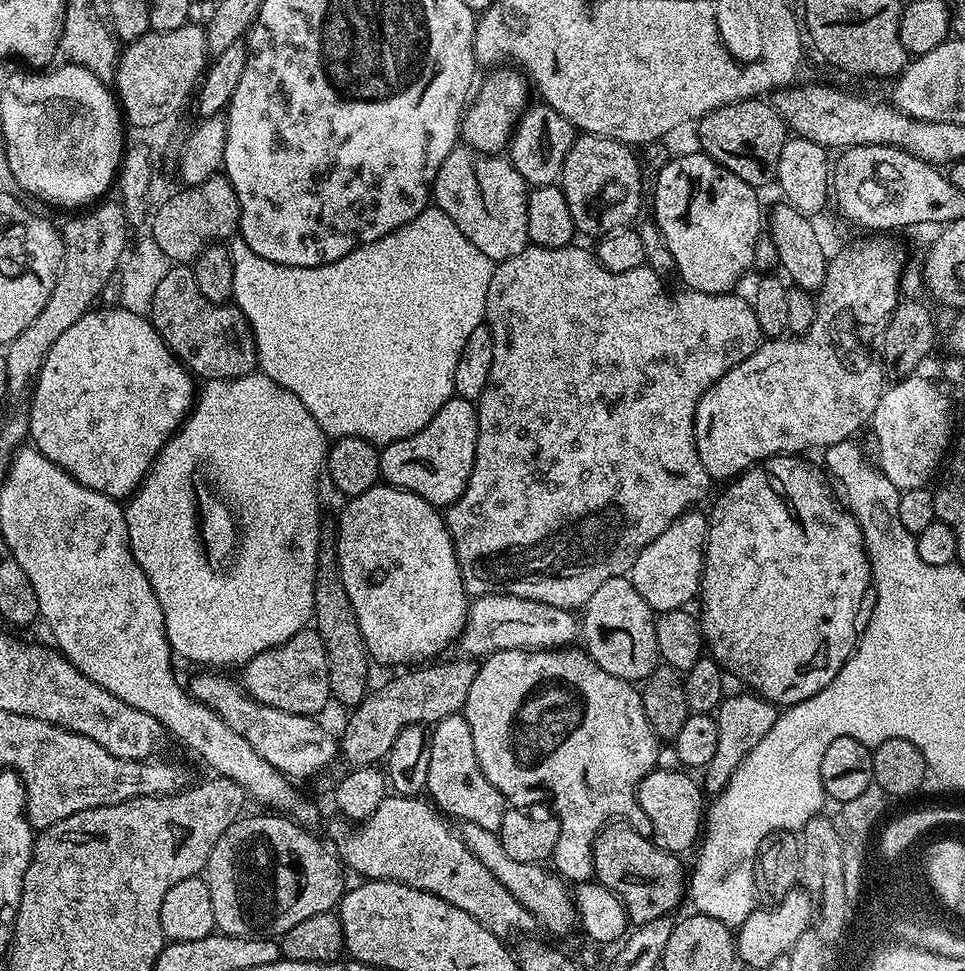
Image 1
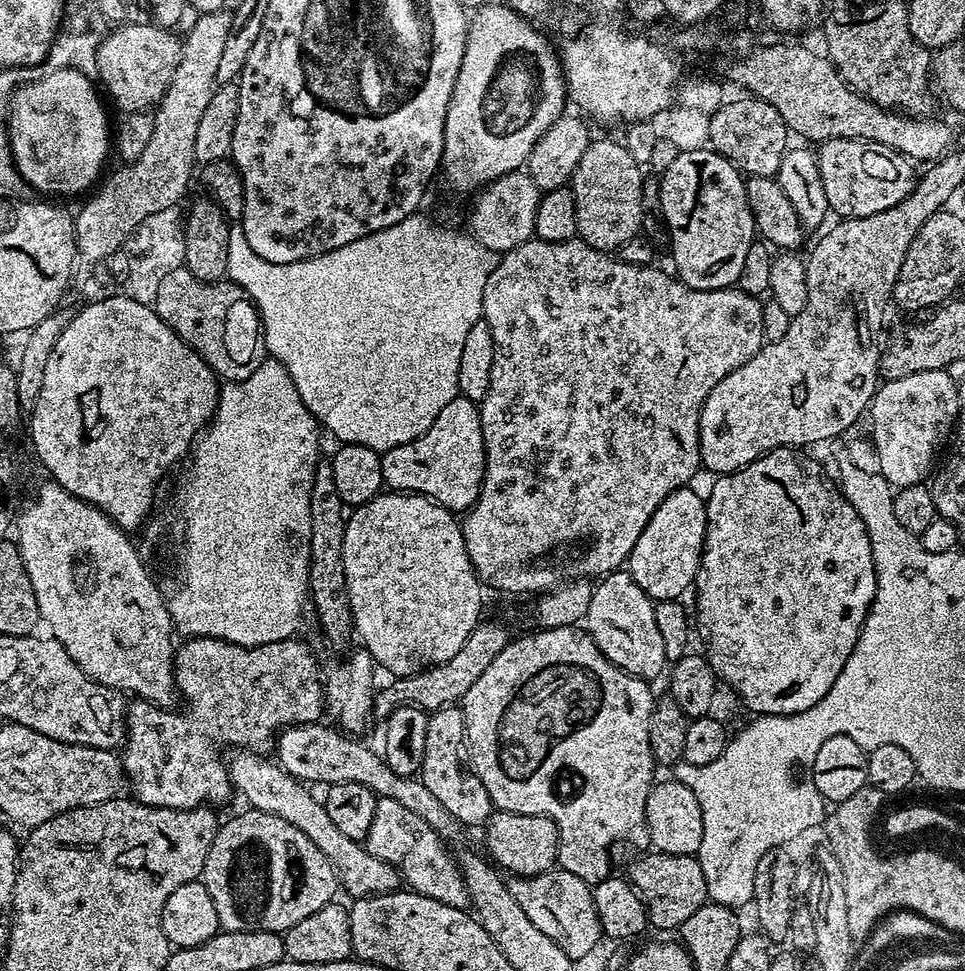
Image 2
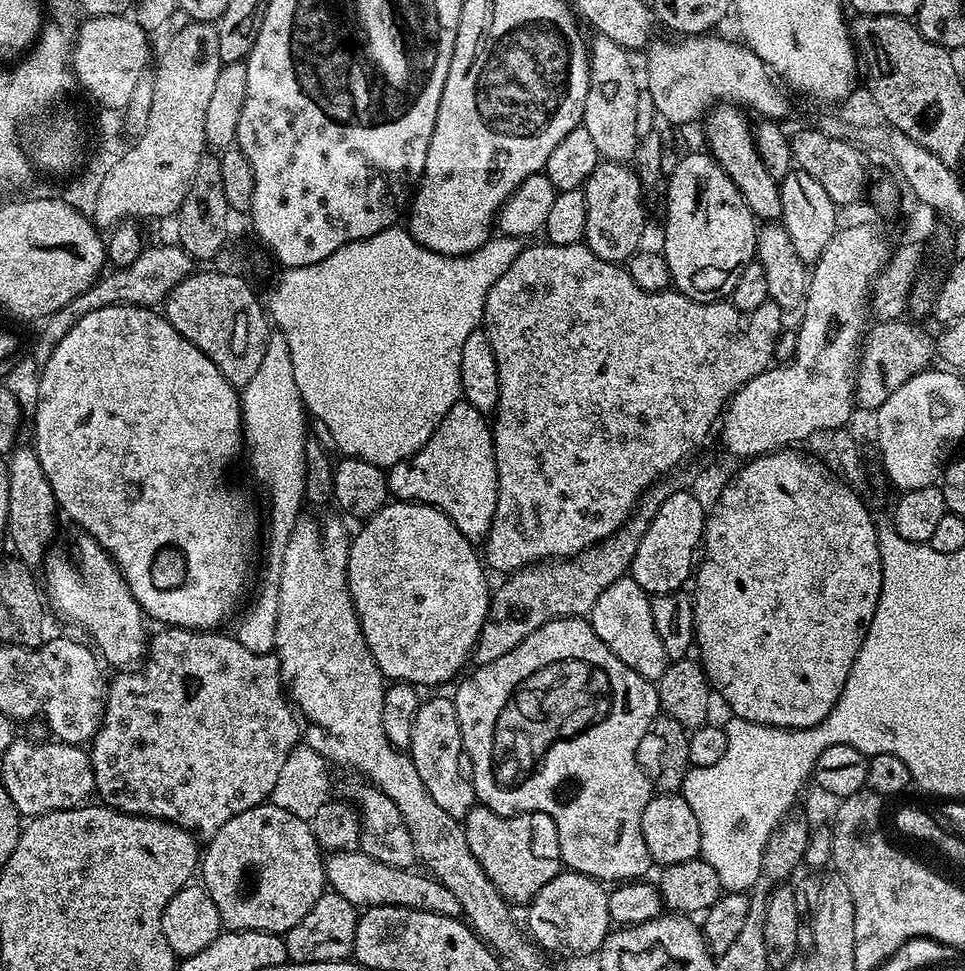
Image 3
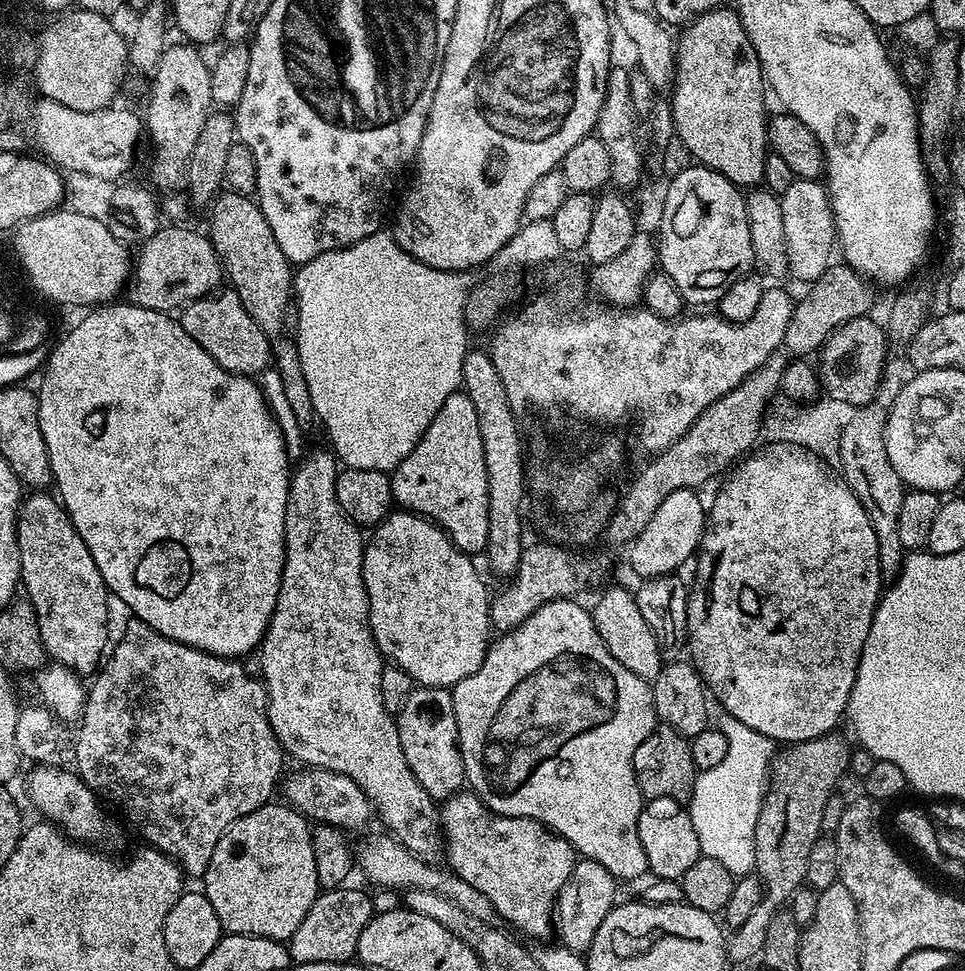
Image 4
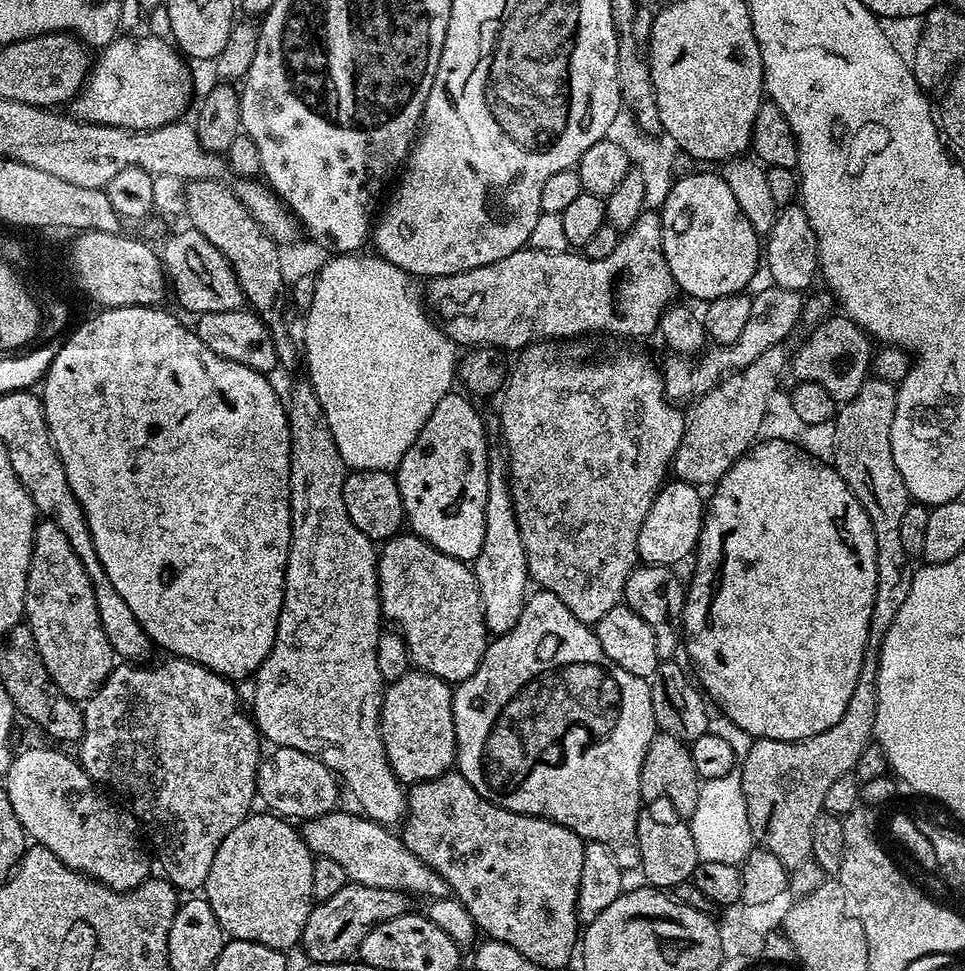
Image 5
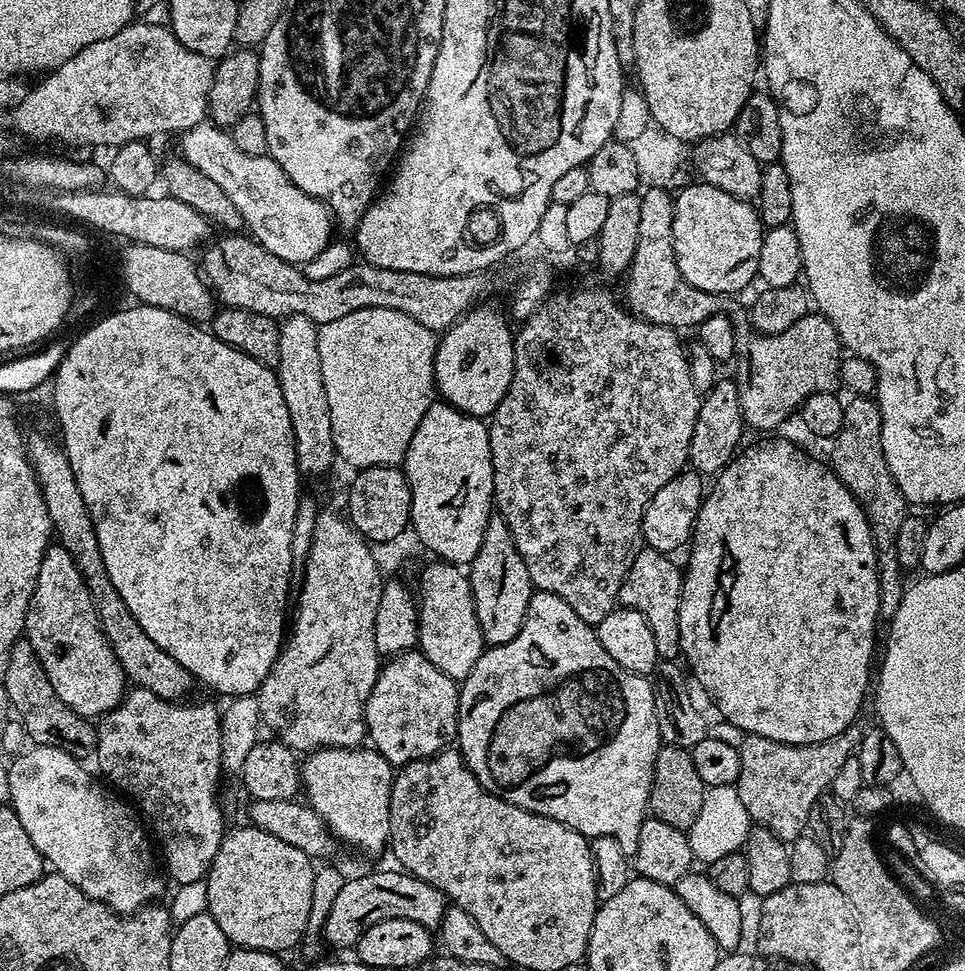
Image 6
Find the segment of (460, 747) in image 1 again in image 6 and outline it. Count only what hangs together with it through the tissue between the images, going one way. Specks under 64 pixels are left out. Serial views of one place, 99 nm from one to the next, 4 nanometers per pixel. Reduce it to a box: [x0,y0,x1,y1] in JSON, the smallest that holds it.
[364,650,459,766]

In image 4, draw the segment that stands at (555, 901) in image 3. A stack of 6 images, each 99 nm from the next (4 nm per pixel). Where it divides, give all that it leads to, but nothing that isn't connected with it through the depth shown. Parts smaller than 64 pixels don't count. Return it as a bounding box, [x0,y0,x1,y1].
[555,859,618,953]

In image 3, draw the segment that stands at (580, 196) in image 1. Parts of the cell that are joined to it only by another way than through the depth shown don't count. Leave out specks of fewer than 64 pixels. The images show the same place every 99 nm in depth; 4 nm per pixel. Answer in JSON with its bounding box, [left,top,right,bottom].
[583,160,648,263]

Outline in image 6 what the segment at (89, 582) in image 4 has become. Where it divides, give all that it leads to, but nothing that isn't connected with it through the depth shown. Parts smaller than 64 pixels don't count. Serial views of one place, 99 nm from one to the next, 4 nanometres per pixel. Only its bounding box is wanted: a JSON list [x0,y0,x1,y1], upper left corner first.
[24,546,126,718]

